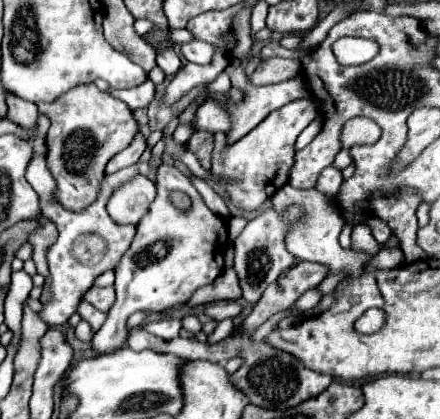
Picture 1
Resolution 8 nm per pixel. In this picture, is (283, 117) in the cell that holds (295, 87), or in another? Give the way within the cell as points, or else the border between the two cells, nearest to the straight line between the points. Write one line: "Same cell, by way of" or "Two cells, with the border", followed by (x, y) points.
Two cells, with the border (225, 133), (229, 143), (236, 143), (244, 136), (247, 136), (270, 112), (282, 108), (282, 106), (290, 102), (311, 98), (313, 95)

